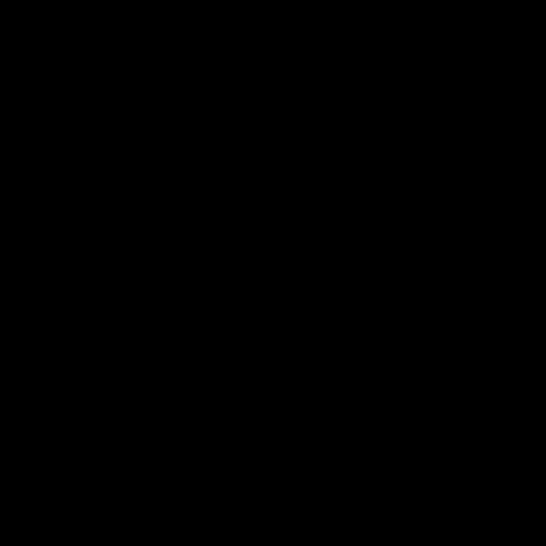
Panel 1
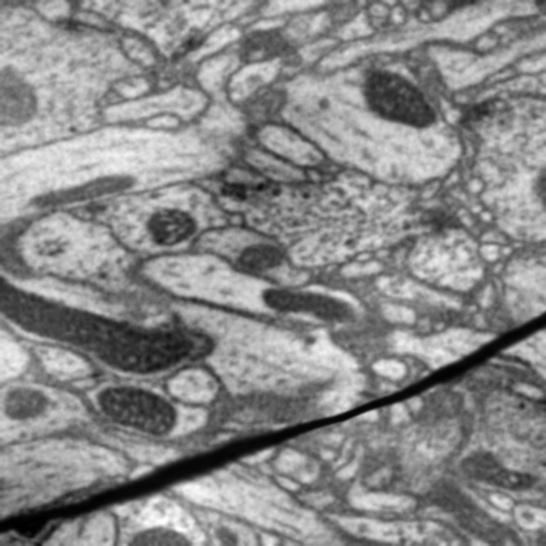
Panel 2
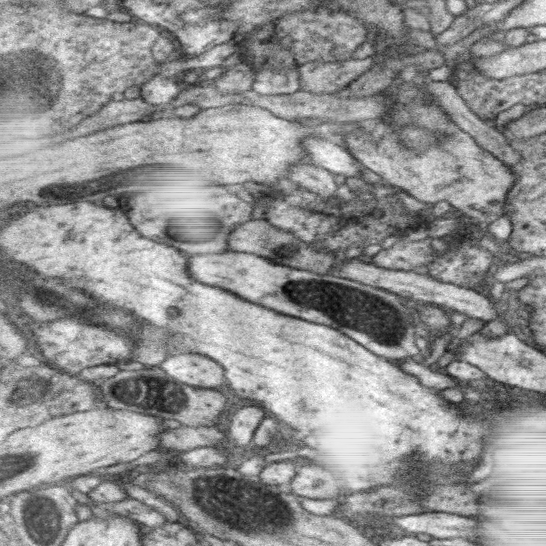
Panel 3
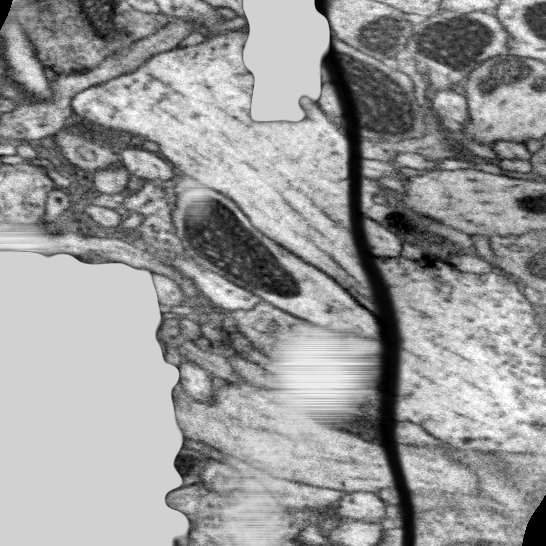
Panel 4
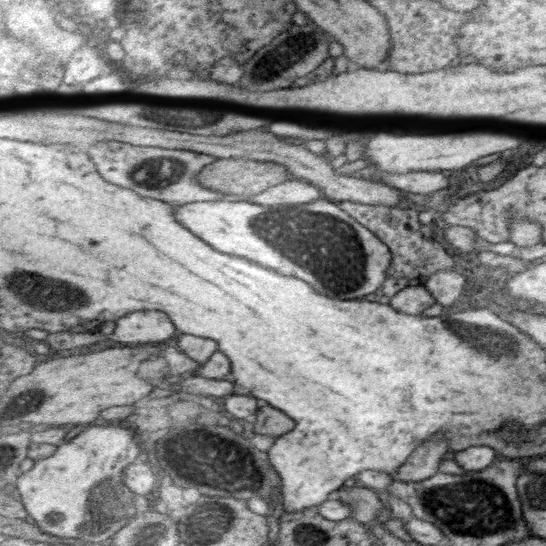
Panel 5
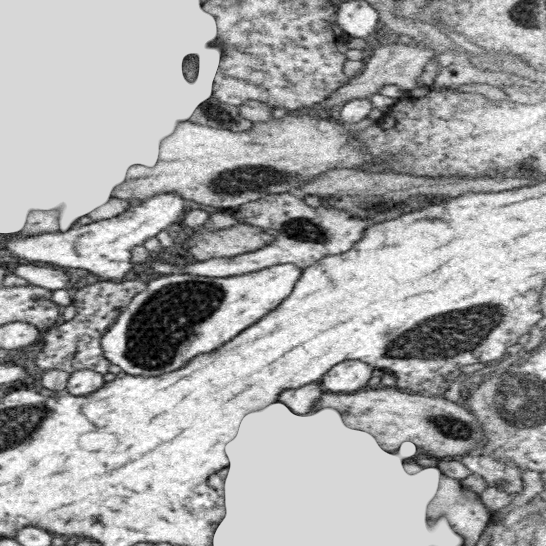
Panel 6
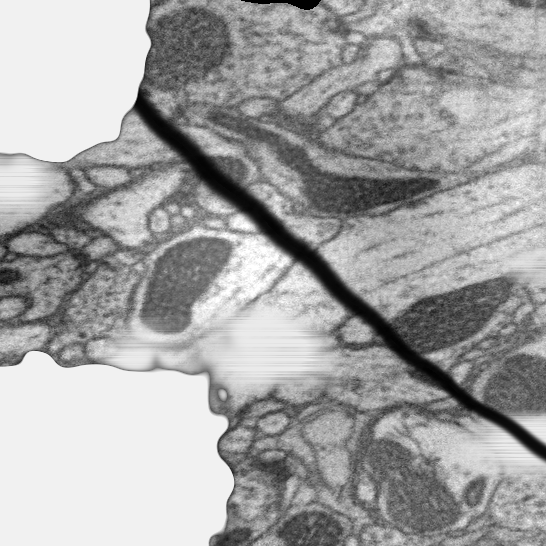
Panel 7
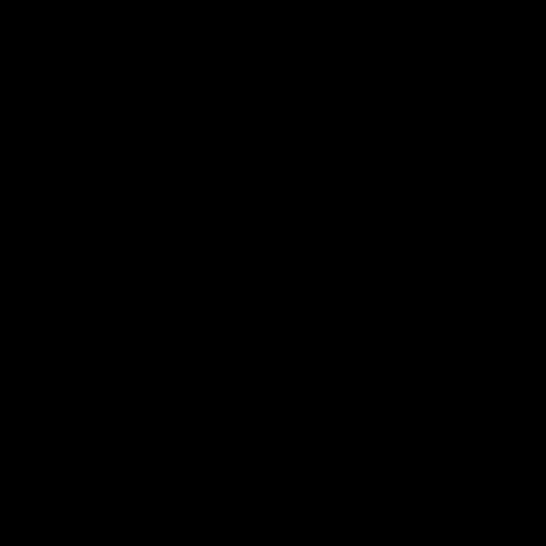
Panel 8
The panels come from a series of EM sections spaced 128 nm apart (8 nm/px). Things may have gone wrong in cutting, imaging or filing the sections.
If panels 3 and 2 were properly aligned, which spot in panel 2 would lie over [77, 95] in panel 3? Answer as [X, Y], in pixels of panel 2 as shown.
[54, 102]

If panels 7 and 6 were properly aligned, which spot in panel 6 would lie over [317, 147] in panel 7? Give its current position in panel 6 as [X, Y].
[330, 158]

